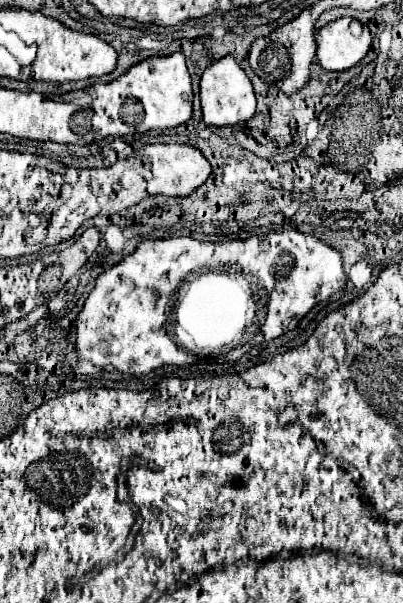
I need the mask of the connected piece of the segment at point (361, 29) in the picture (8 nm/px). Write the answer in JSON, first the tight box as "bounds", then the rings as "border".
{"bounds":[315,18,373,72],"border":[[[339,18],[317,30],[315,40],[317,64],[329,72],[341,72],[363,60],[373,36],[361,22],[353,18]]]}

